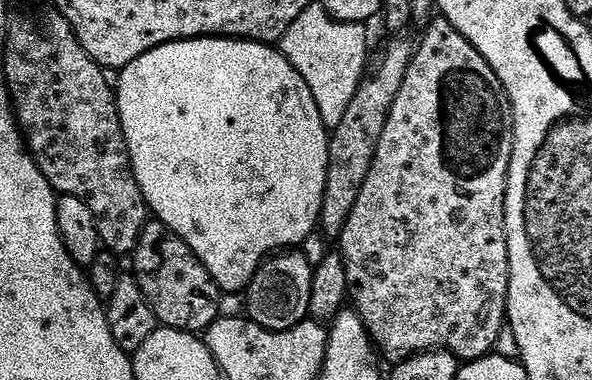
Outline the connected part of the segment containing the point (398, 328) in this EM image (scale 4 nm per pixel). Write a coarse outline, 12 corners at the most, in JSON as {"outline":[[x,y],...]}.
{"outline":[[423,27],[338,235],[395,364],[493,353],[502,94]]}

